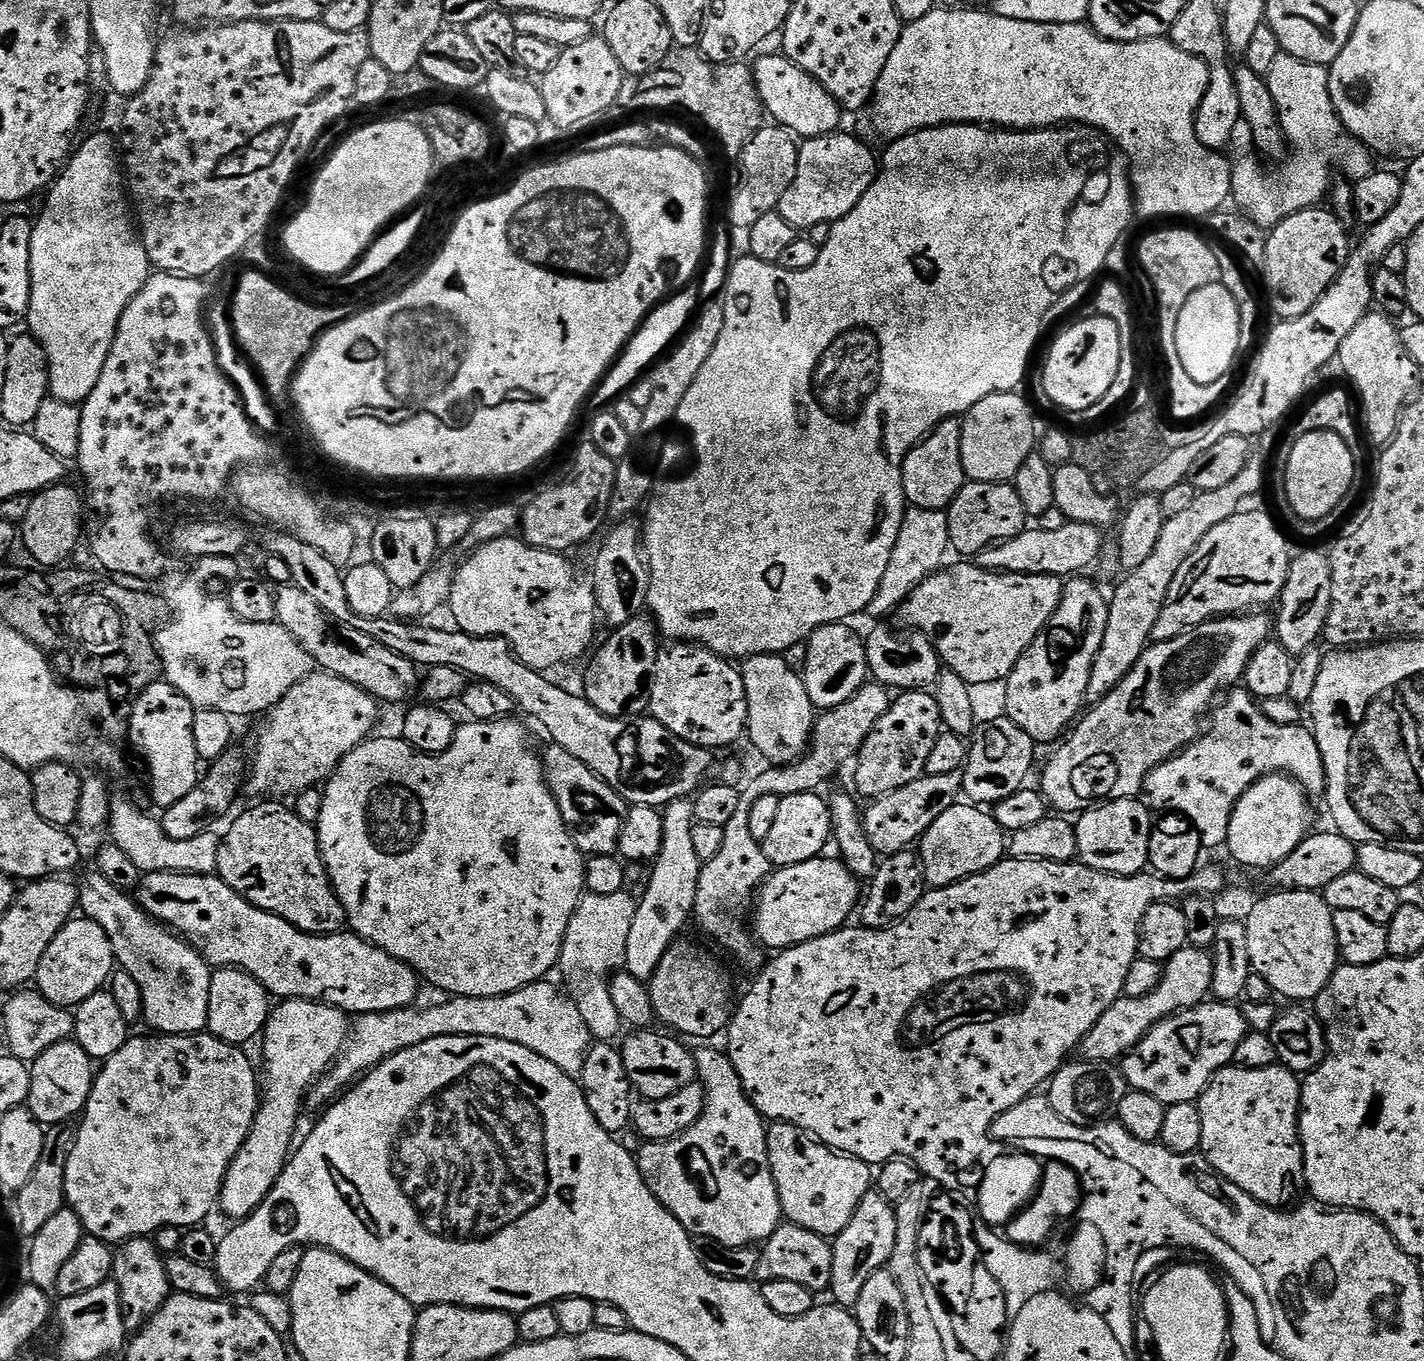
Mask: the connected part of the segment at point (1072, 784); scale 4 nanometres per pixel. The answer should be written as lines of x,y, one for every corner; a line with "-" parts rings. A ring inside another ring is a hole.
1229,614
1213,618
1174,638
1157,640
1149,646
1121,684
1099,701
1093,712
1083,713
1082,719
1059,745
1061,748
1053,754
1052,761
1045,766
1038,788
1049,805
1060,814
1083,814
1089,808
1110,800
1139,797
1150,770
1188,747
1196,739
1202,721
1209,715
1218,697
1243,681
1246,662
1250,662
1254,650
1258,650
1258,646
1262,646
1270,636
1269,617
1267,620
1256,615
1260,614

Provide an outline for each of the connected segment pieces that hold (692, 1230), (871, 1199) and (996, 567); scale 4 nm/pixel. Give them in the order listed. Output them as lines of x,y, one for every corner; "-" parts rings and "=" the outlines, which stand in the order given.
716,1048
695,1049
696,1080
704,1087
702,1114
685,1132
672,1140
641,1143
636,1156
646,1186
678,1218
693,1237
705,1236
726,1246
756,1246
769,1240
782,1223
780,1199
774,1174
768,1161
768,1128
758,1109
744,1093
742,1082
730,1062
727,1051
=
877,1190
870,1191
862,1202
858,1202
858,1210
854,1210
854,1218
831,1241
832,1253
834,1254
834,1266
830,1269
830,1296
841,1308
855,1309
858,1302
858,1294
862,1294
862,1286
870,1279
870,1274
881,1271
891,1261
894,1254
895,1239
898,1237
897,1209
893,1201
887,1200
=
1066,522
1058,530
1042,530
1038,526
1025,527
1014,538
993,544
979,553
979,567
988,572
1017,572
1027,576
1058,576
1072,578
1084,574
1100,556
1104,540
1101,529
1082,522

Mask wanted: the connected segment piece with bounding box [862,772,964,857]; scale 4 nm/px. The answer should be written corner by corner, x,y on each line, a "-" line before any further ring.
960,772
933,776
925,774
890,794
875,797
869,803
872,805
868,809
865,807
862,812
865,832
873,850
885,857
911,849
924,831
961,799
963,786
964,777

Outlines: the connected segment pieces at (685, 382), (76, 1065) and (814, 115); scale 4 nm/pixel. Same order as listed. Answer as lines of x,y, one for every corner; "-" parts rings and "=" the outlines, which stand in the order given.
709,299
701,307
698,322
694,322
694,330
686,334
686,342
682,342
682,346
678,346
678,350
674,350
670,358
666,358
652,369
650,377
654,384
654,391
651,401
642,414
641,437
656,436
667,424
671,425
675,421
678,406
682,406
682,398
686,398
686,390
690,390
694,378
698,378
698,370
702,370
706,358
710,358
714,345
718,343
718,338
722,334
722,322
726,322
726,314
723,303
719,299
711,300
=
65,1042
58,1046
50,1046
46,1054
31,1061
30,1067
32,1077
26,1107
32,1111
39,1124
45,1126
66,1124
83,1113
92,1093
94,1061
86,1054
86,1050
82,1050
80,1044
=
783,54
759,56
755,57
756,62
754,60
753,78
767,115
772,115
779,127
787,128
800,138
829,136
841,127
842,109
839,102
818,81
810,78
810,74
794,66
794,62
787,60

